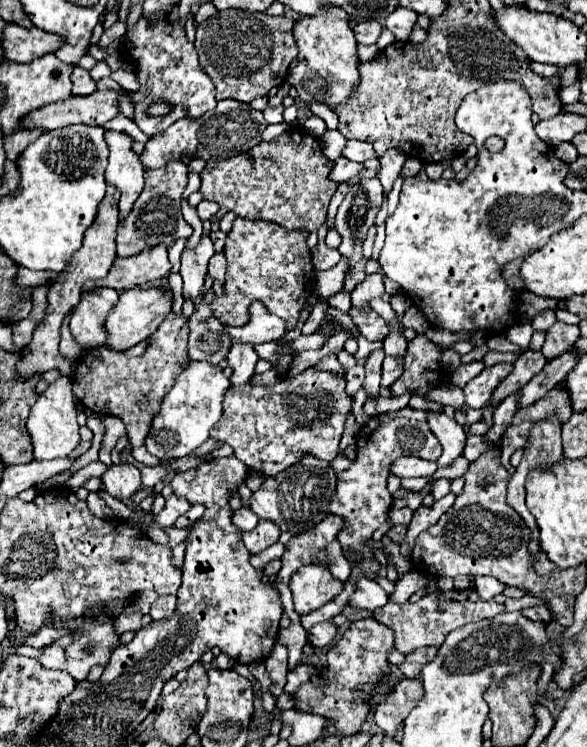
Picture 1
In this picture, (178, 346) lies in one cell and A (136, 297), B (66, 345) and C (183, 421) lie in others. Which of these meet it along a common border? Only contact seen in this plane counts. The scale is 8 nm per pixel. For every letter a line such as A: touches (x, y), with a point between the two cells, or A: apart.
A: touches (160, 324)
B: touches (81, 355)
C: touches (158, 412)

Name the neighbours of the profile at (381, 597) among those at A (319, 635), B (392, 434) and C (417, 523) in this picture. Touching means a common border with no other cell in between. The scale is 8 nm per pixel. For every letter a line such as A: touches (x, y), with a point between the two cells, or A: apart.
A: apart
B: touches (354, 589)
C: apart

